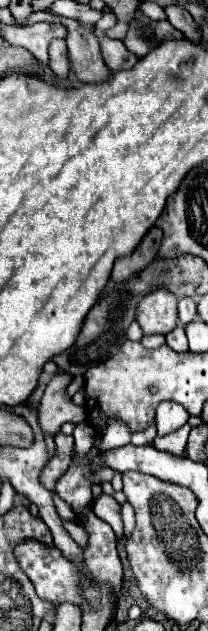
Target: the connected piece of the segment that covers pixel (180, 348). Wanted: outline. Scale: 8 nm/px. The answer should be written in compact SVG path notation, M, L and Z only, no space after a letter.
M179 324L175 326L169 334L167 334L167 346L173 348L175 352L187 352L187 336L185 336L185 328Z

